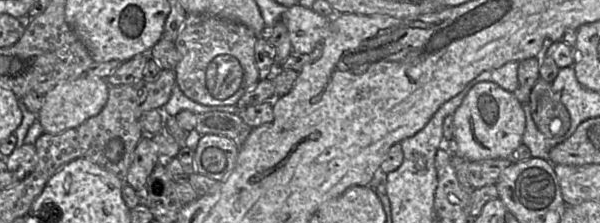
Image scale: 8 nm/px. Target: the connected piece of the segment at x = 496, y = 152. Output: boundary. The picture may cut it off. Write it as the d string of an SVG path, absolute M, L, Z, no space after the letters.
M493 82L476 84L453 114L456 154L469 162L508 159L523 144L526 116L522 103Z

